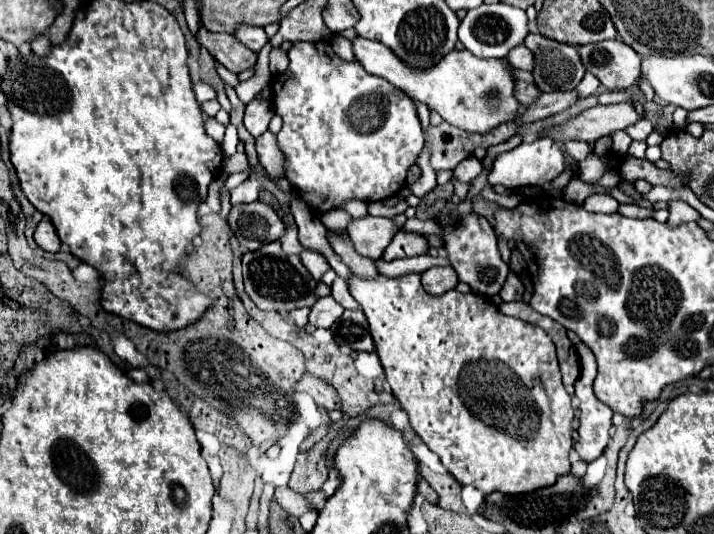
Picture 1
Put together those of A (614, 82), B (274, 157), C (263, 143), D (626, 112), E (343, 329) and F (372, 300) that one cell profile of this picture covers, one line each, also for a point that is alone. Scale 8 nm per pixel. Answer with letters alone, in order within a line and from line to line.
A
B C
D
E
F

